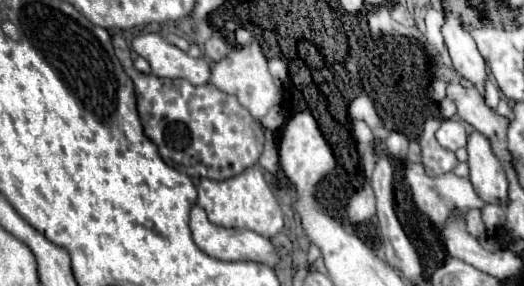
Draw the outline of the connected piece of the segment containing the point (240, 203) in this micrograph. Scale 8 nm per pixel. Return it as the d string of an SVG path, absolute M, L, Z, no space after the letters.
M247 168L245 172L231 176L227 180L209 180L201 178L197 184L199 206L205 208L209 220L223 228L247 228L265 238L273 238L283 228L283 212L273 196L269 184L263 178L259 168Z

